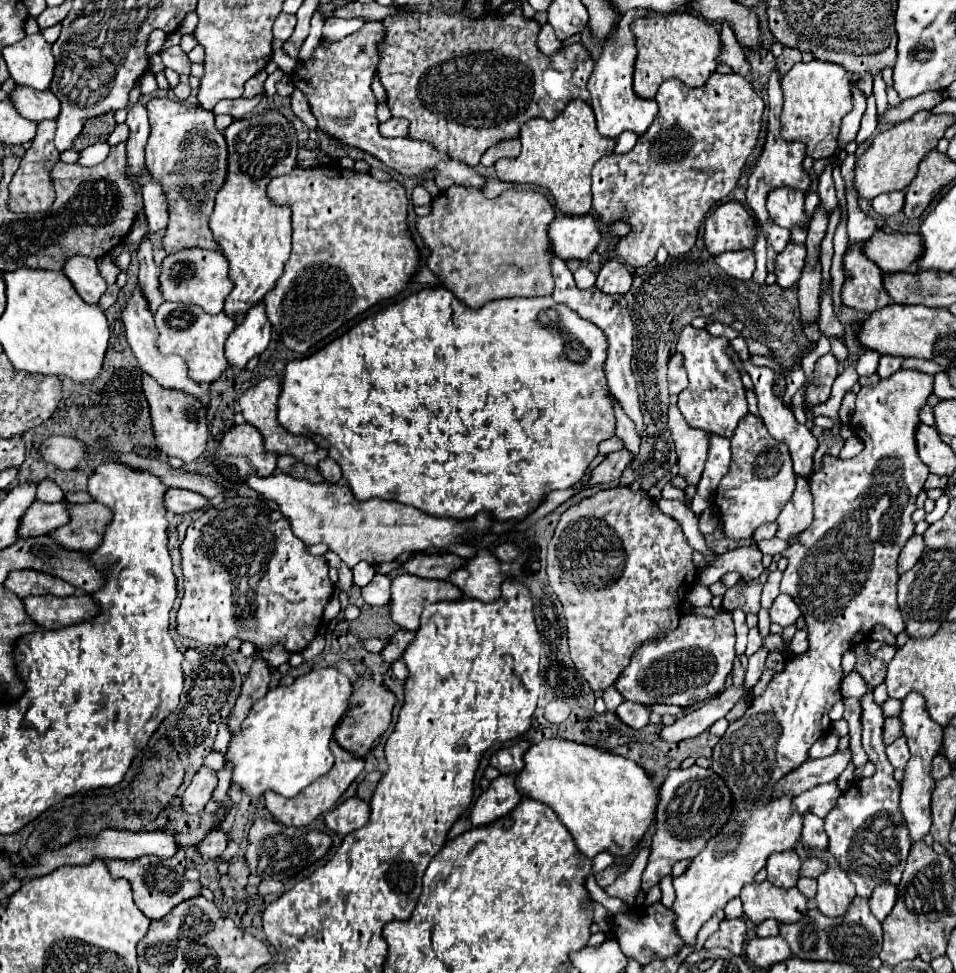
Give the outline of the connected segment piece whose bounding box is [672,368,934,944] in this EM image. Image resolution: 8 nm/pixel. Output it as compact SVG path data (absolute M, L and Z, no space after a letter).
M902 368L894 376L880 380L872 386L862 386L856 396L856 410L850 420L854 432L862 438L864 450L850 460L840 460L834 456L822 458L822 466L814 472L810 480L810 492L814 496L814 522L812 526L800 534L798 542L794 542L784 554L788 558L788 568L782 578L780 592L790 594L802 610L802 616L808 624L808 642L810 648L806 654L790 658L786 662L786 670L776 674L768 684L766 692L760 698L752 700L752 706L746 714L732 722L720 742L712 752L712 770L722 776L726 786L734 796L734 816L724 824L722 832L718 832L706 848L690 862L688 870L674 878L676 890L676 926L678 934L686 944L694 944L696 932L700 926L720 908L726 906L728 900L740 896L740 890L746 882L752 882L756 872L766 866L766 860L772 852L794 850L800 832L802 832L802 814L792 806L792 794L770 800L774 792L774 784L790 774L794 768L808 760L810 746L830 732L830 708L842 700L840 694L840 676L842 656L854 646L870 638L870 630L874 624L884 624L894 636L904 630L902 614L896 604L896 562L902 546L914 532L912 512L916 510L916 498L924 488L924 482L930 474L926 464L922 464L914 440L914 430L920 424L920 410L926 406L928 396L934 392L934 376L924 374L920 370Z

